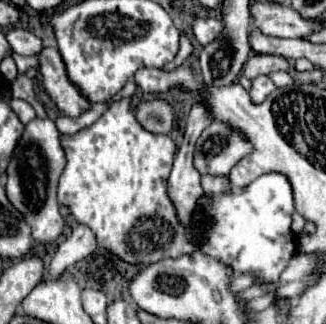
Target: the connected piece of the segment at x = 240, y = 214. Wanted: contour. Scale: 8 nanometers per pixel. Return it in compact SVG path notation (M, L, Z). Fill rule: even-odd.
M264 174L240 192L204 194L198 200L198 212L210 222L200 250L228 264L234 272L250 272L274 282L296 254L296 238L290 230L294 200L290 182L284 174Z

